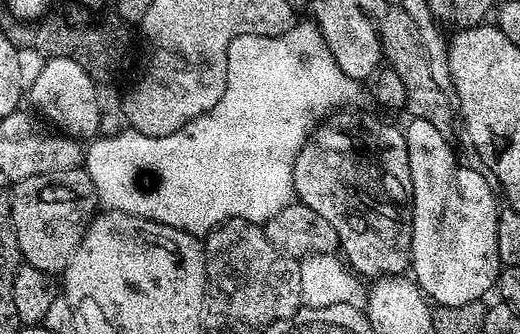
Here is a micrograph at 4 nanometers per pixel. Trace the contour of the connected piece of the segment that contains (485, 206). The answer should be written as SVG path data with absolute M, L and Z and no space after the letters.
M411 118L408 123L405 133L413 180L409 270L414 285L439 306L486 299L498 283L501 269L497 252L500 199L497 194L495 199L492 183L482 169L474 170L459 162L454 148L447 143L448 135L433 128L429 120Z

